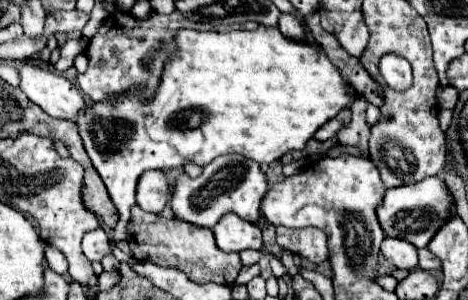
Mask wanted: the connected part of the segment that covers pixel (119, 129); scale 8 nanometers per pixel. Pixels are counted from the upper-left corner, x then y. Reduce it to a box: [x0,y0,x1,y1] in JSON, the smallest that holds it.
[77,27,353,229]

